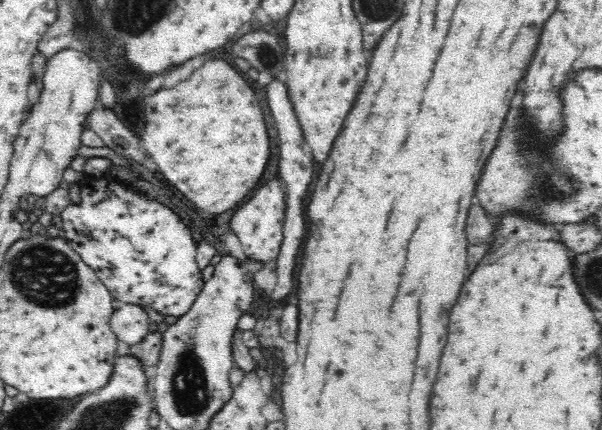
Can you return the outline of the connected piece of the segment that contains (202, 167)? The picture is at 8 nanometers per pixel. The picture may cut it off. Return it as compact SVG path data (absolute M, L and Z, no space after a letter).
M220 59L206 61L202 69L194 71L192 79L178 83L172 89L154 91L154 95L148 95L144 103L146 127L140 133L142 146L160 167L164 177L182 191L188 201L206 213L220 215L242 203L258 185L270 161L270 139L256 93L228 63Z

